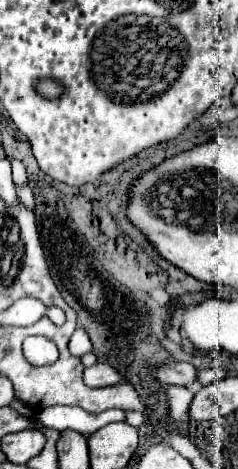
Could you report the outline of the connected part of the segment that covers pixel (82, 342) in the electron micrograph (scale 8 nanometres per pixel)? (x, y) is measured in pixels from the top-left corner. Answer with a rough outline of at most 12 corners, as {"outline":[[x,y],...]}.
{"outline":[[82,326],[74,330],[68,348],[74,356],[92,352]]}

